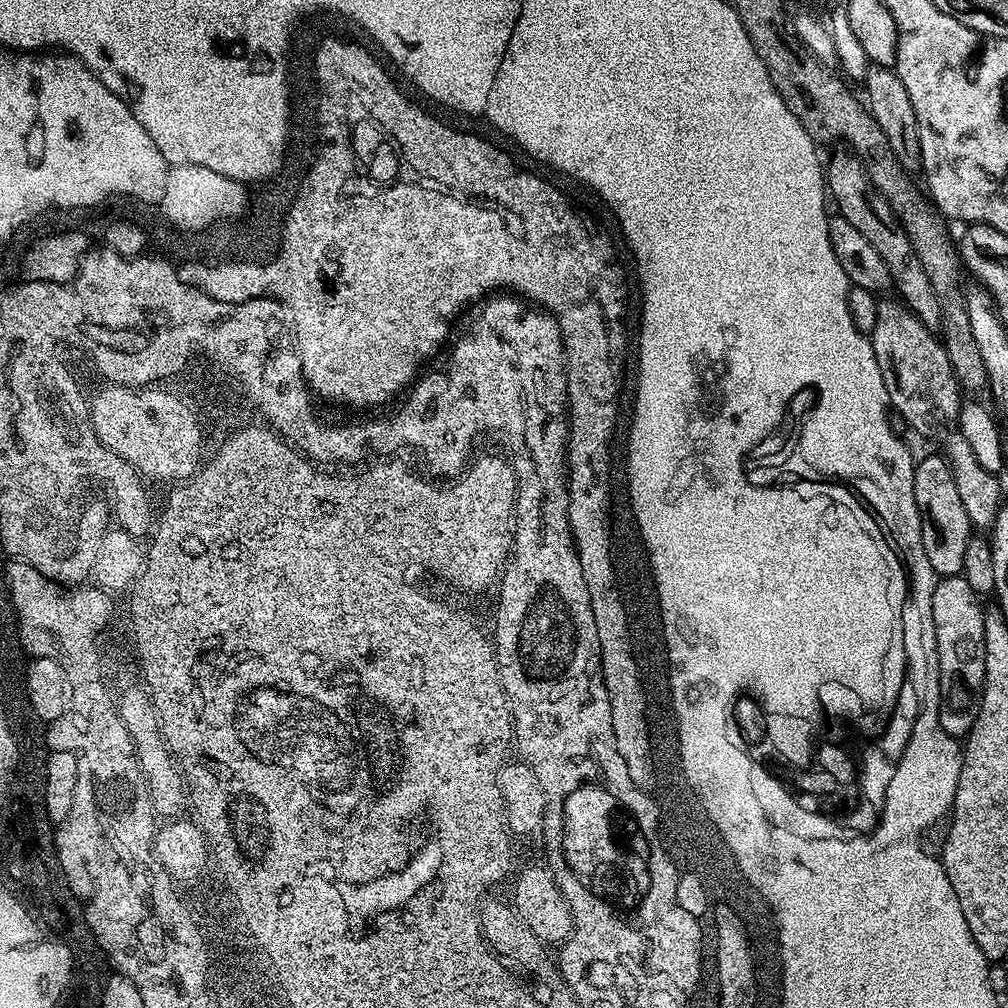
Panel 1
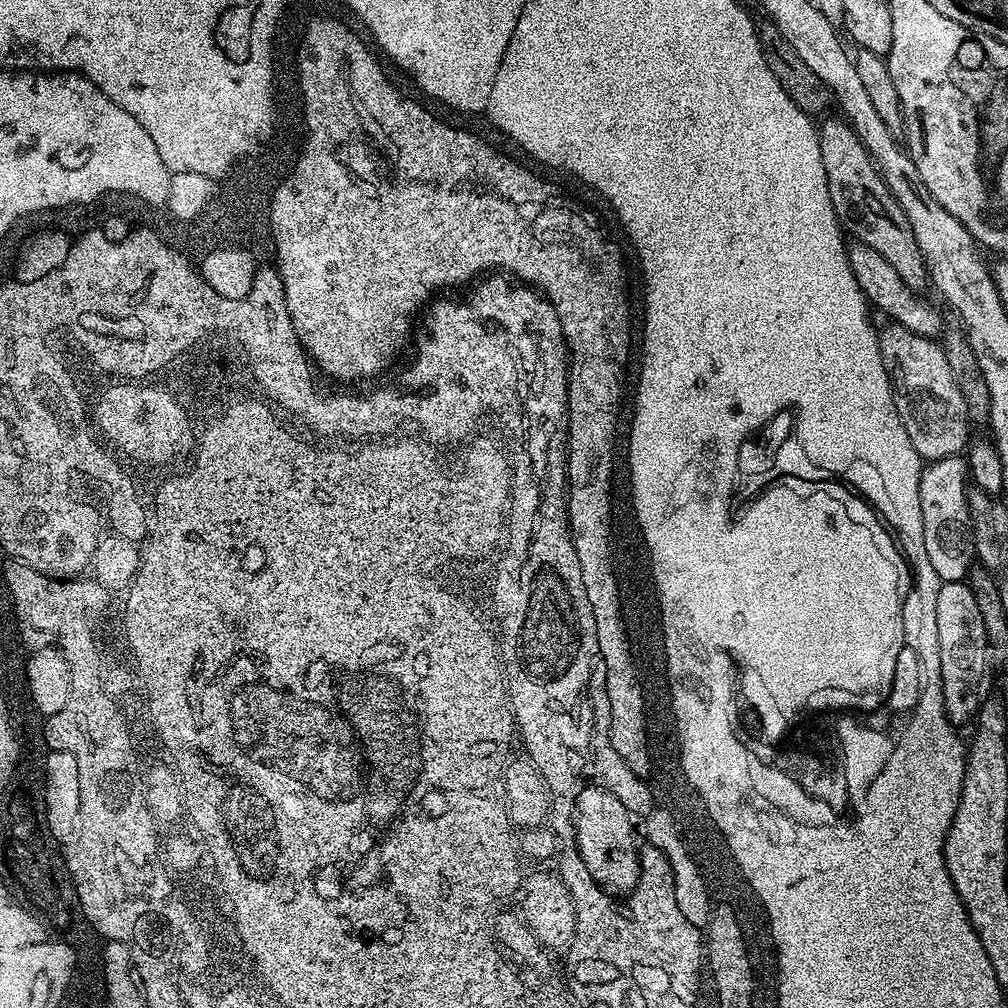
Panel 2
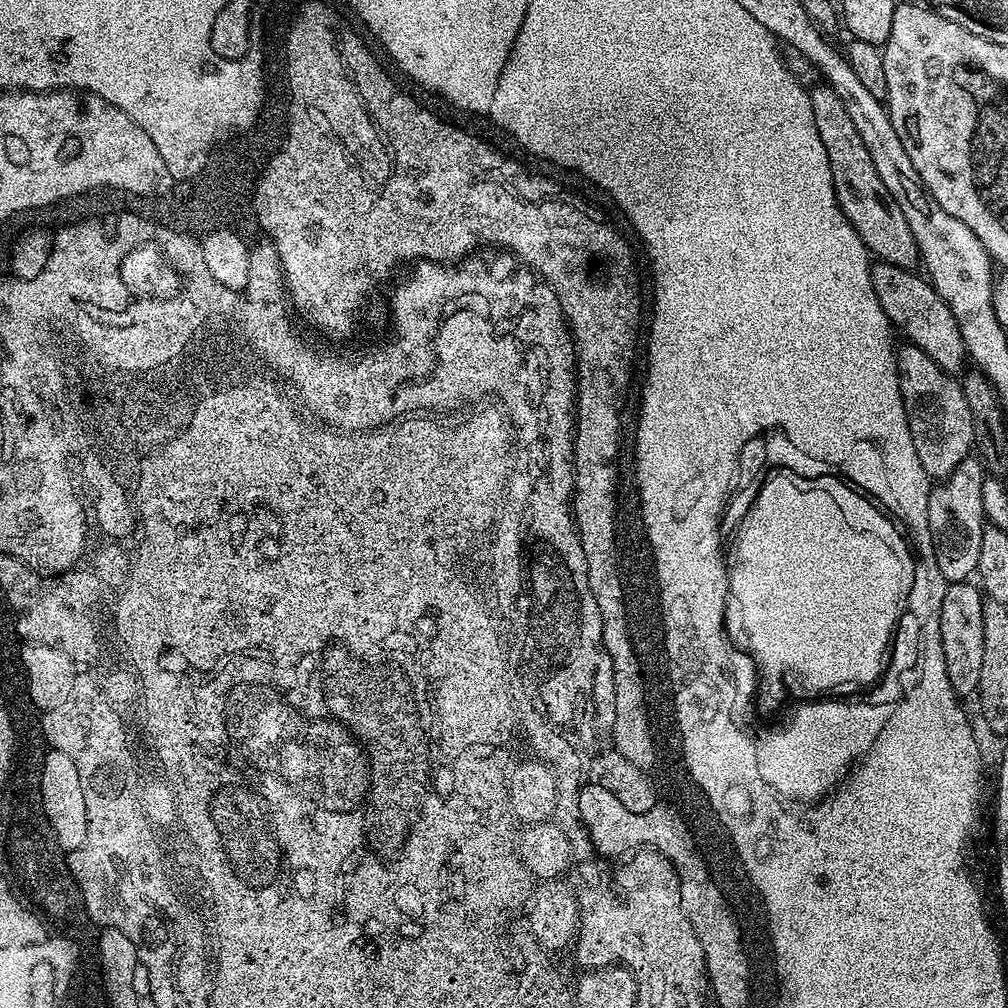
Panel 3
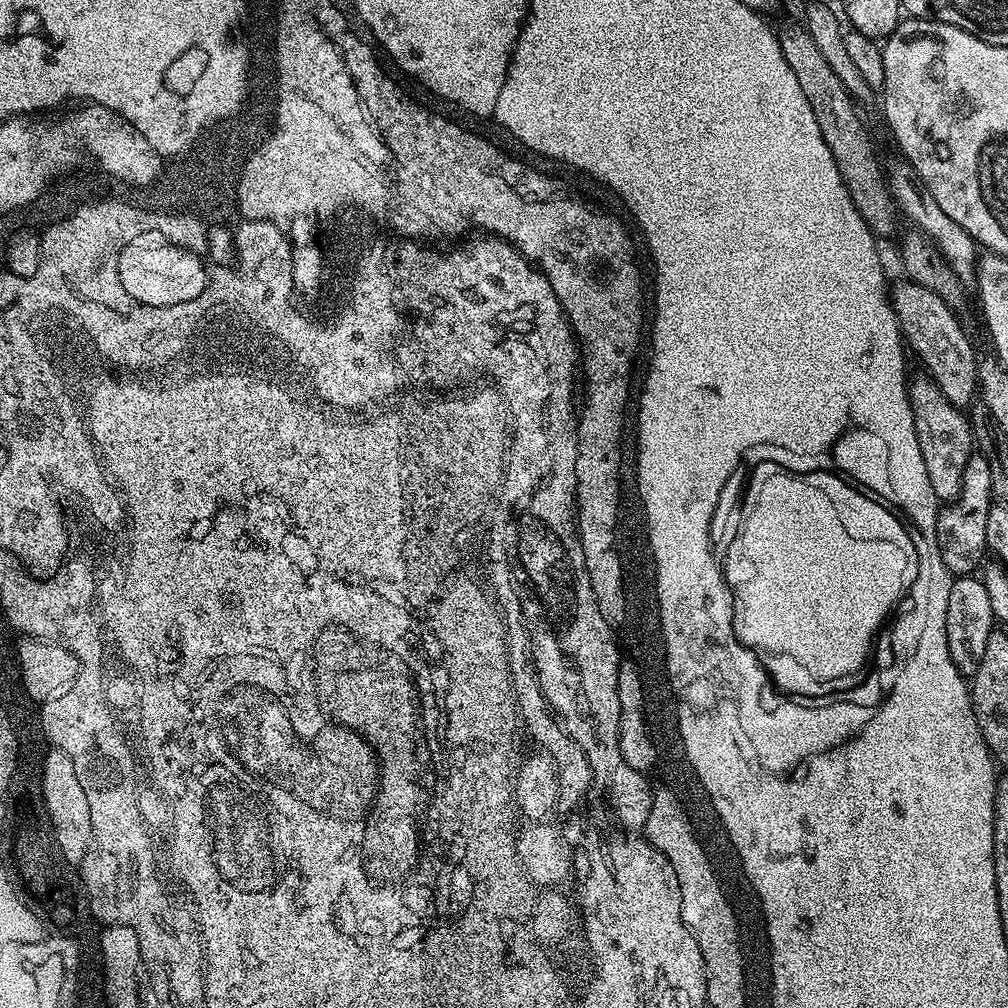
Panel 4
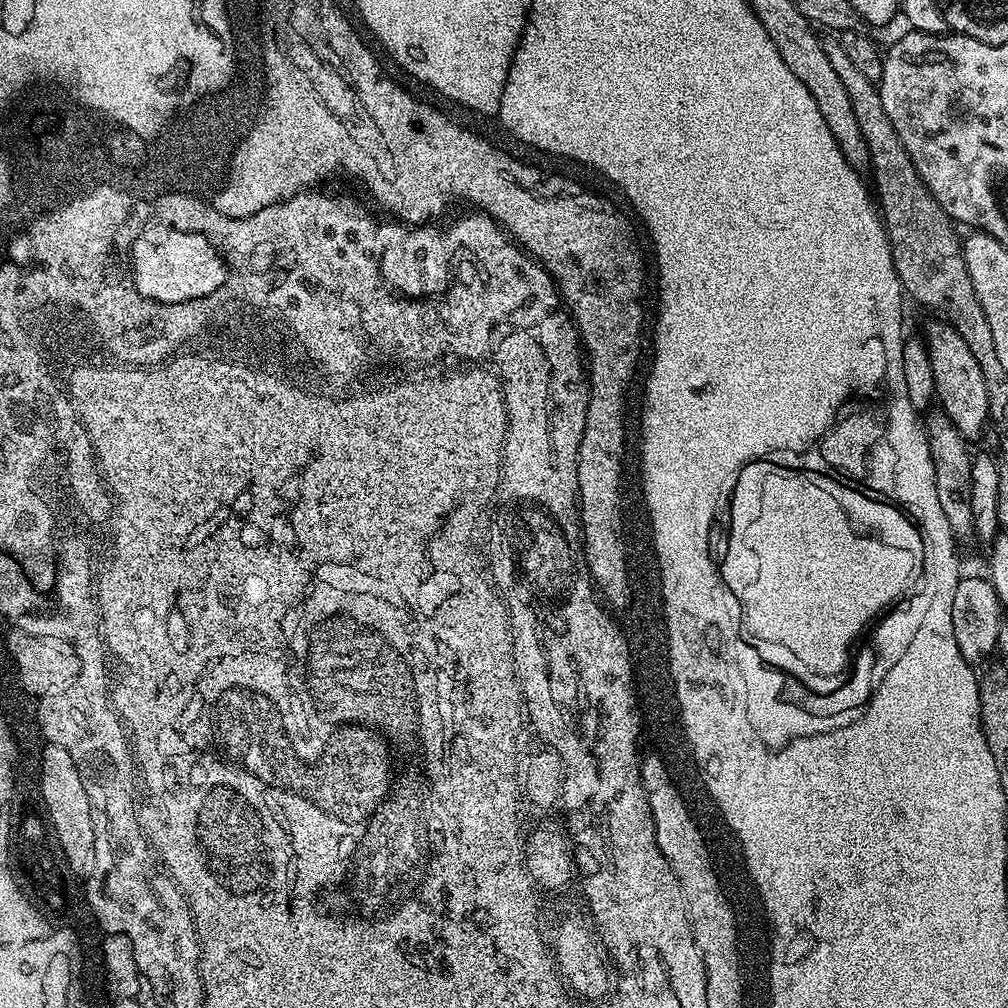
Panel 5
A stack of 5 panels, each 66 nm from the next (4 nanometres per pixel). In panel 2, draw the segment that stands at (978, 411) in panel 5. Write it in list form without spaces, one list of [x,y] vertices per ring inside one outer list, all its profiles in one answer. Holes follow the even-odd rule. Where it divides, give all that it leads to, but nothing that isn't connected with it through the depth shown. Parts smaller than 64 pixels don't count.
[[[852,242],[847,245],[848,261],[858,278],[858,286],[862,294],[868,300],[873,309],[876,308],[882,315],[893,324],[906,326],[908,330],[914,330],[914,334],[922,334],[931,338],[936,338],[942,332],[942,312],[936,309],[928,300],[923,300],[923,295],[914,293],[906,282],[902,282],[902,277],[896,273],[894,266],[878,254],[878,250],[870,250],[870,246],[859,242]]]

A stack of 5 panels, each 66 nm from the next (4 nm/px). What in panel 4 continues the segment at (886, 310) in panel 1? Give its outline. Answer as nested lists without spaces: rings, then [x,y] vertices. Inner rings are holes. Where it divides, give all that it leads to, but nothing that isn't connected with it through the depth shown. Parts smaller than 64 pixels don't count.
[[[920,374],[916,381],[909,383],[908,396],[914,414],[914,430],[918,430],[918,446],[922,446],[922,459],[926,461],[926,473],[934,486],[934,494],[941,502],[959,501],[960,491],[964,489],[966,462],[974,455],[969,417],[946,398],[927,374]]]

